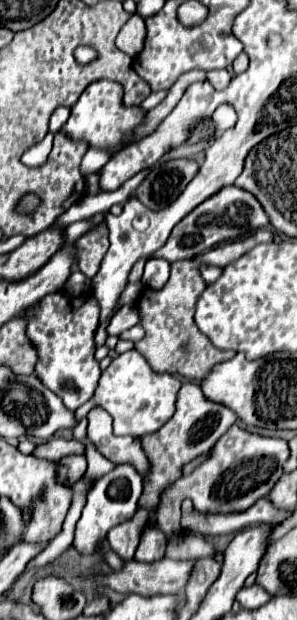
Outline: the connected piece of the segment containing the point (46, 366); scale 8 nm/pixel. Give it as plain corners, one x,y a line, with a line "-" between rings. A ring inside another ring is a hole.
64,291
50,293
36,305
22,311
18,317
26,319
26,335
38,355
34,367
36,377
44,383
44,387
60,395
62,403
70,411
76,411
94,395
100,379
100,367
94,359
94,333
100,325
100,307
92,291
82,295
68,295

